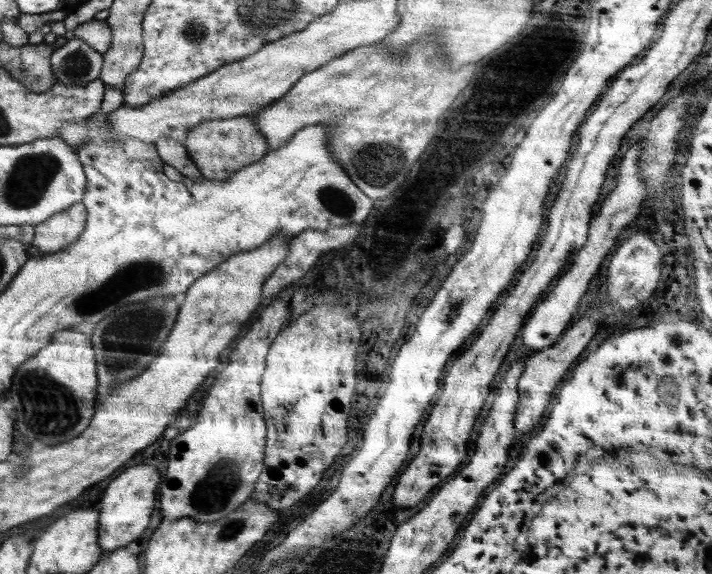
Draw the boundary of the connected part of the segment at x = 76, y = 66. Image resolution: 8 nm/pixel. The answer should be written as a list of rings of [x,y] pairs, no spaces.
[[[68,40],[51,57],[50,65],[60,84],[86,86],[99,78],[103,67],[103,55],[82,40]]]

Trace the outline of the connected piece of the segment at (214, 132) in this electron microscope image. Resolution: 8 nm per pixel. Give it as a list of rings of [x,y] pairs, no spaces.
[[[250,111],[246,115],[232,118],[204,119],[198,125],[188,129],[182,144],[204,179],[222,182],[232,177],[234,172],[251,166],[264,157],[268,143],[266,143],[266,137],[260,133],[258,125],[254,123],[254,120],[258,118],[256,114],[256,111]]]

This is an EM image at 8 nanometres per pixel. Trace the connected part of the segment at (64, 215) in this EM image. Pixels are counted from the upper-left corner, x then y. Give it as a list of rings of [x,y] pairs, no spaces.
[[[76,202],[58,214],[34,225],[34,237],[31,244],[34,244],[42,255],[52,253],[70,246],[78,240],[86,226],[87,210],[83,202]]]

